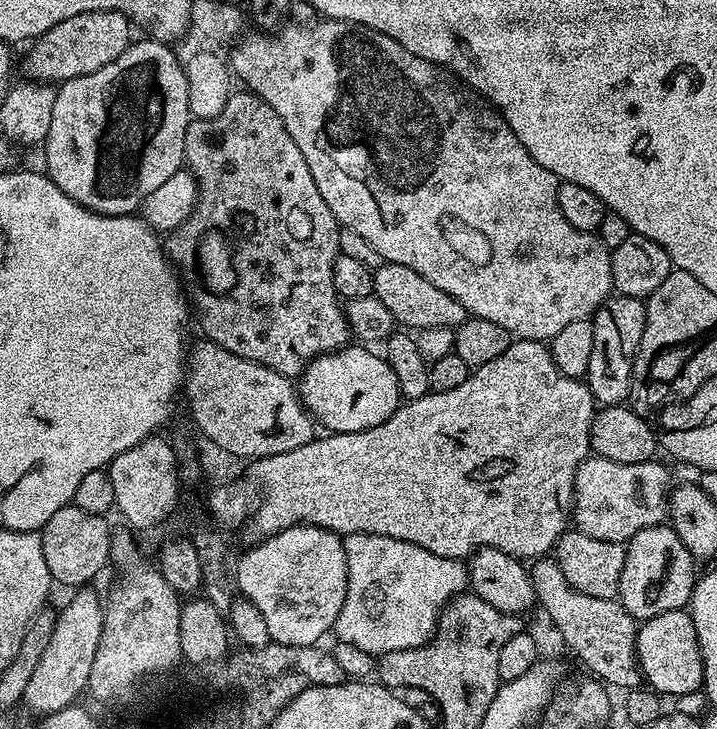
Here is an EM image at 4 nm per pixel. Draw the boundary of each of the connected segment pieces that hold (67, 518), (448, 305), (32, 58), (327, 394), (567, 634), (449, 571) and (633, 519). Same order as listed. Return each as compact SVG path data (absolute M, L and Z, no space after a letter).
M71 503L62 510L58 510L58 514L54 514L54 518L50 518L50 522L46 522L46 526L40 529L42 554L46 554L46 566L50 566L50 574L57 585L65 584L68 590L76 590L81 586L91 585L93 583L91 580L104 567L109 567L113 533L108 532L106 521L107 519L104 516L86 514L86 510L82 510L77 504Z
M381 263L372 274L372 290L374 295L382 298L386 310L395 318L397 325L408 330L422 328L451 328L460 327L466 319L462 302L458 302L446 290L438 290L434 282L426 282L422 274L410 270L410 266L401 264Z
M87 12L66 18L31 41L32 49L24 60L27 79L32 82L63 82L94 74L94 70L102 70L102 66L110 66L110 62L114 62L133 39L131 27L133 25L123 12Z
M352 342L336 349L335 352L323 352L320 356L315 356L300 373L298 377L300 400L321 429L324 427L329 433L357 432L370 426L382 426L382 422L386 422L386 418L390 418L390 414L394 414L400 407L402 397L398 390L398 378L387 359L376 352L379 351Z
M551 555L537 556L531 561L530 575L539 607L544 607L545 614L560 631L565 646L593 671L595 679L608 686L636 686L641 683L640 661L636 658L638 621L625 610L619 599L590 598L590 594L574 590Z
M355 532L343 537L343 542L348 563L348 585L342 610L336 619L334 636L337 641L350 642L350 646L358 646L358 650L366 650L366 654L371 656L379 658L394 650L421 648L435 636L437 620L445 605L468 588L468 570L464 560L442 558L430 554L430 550L422 550L422 546L369 532Z
M592 454L578 466L572 491L571 523L575 531L602 538L602 542L624 544L638 530L665 523L668 514L670 483L662 465L647 460L641 464L610 462Z

